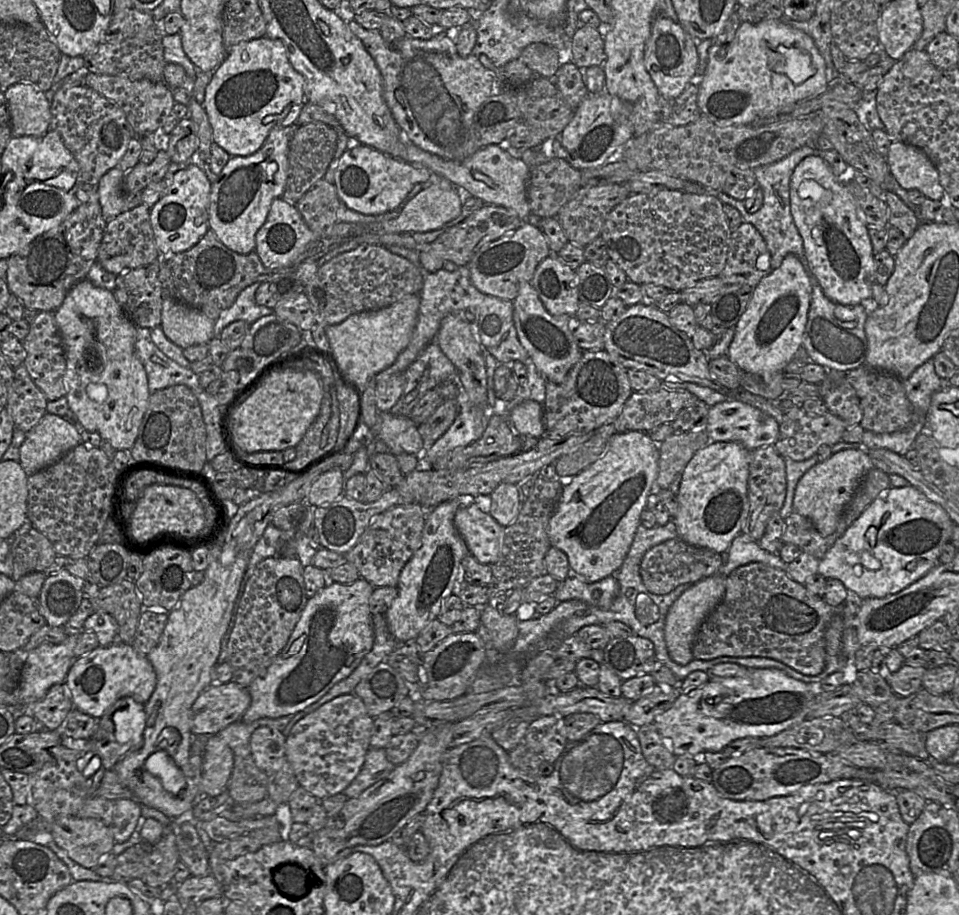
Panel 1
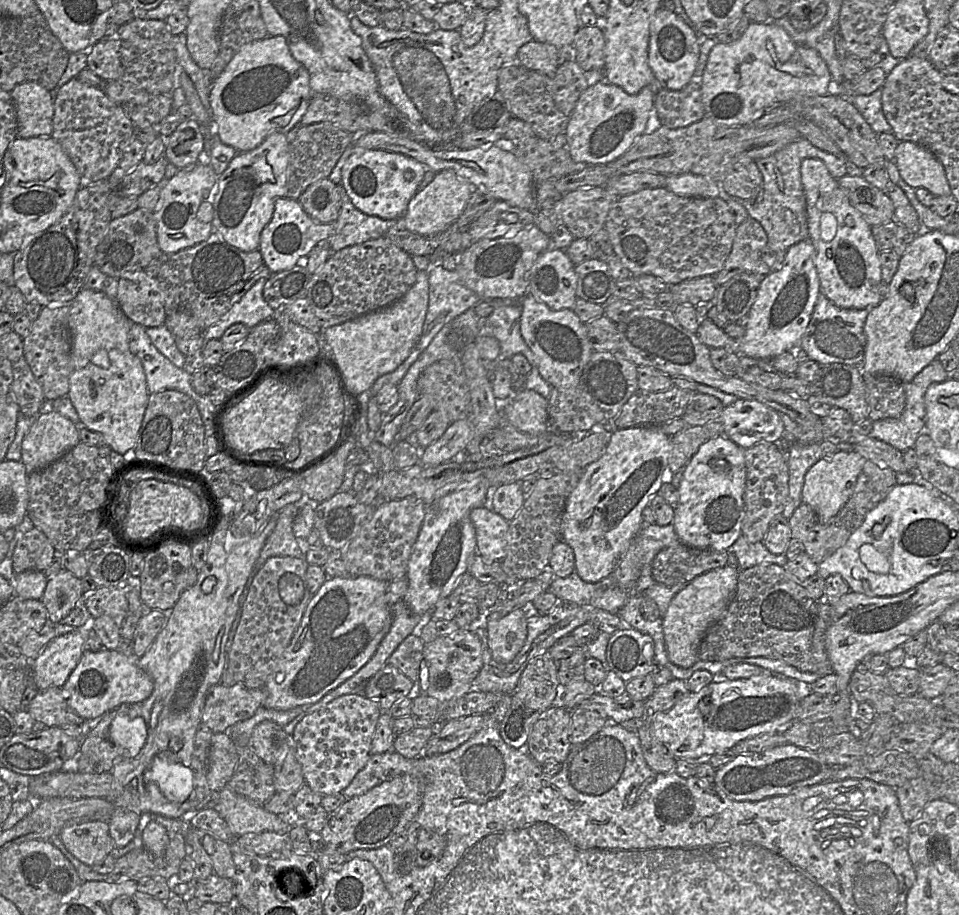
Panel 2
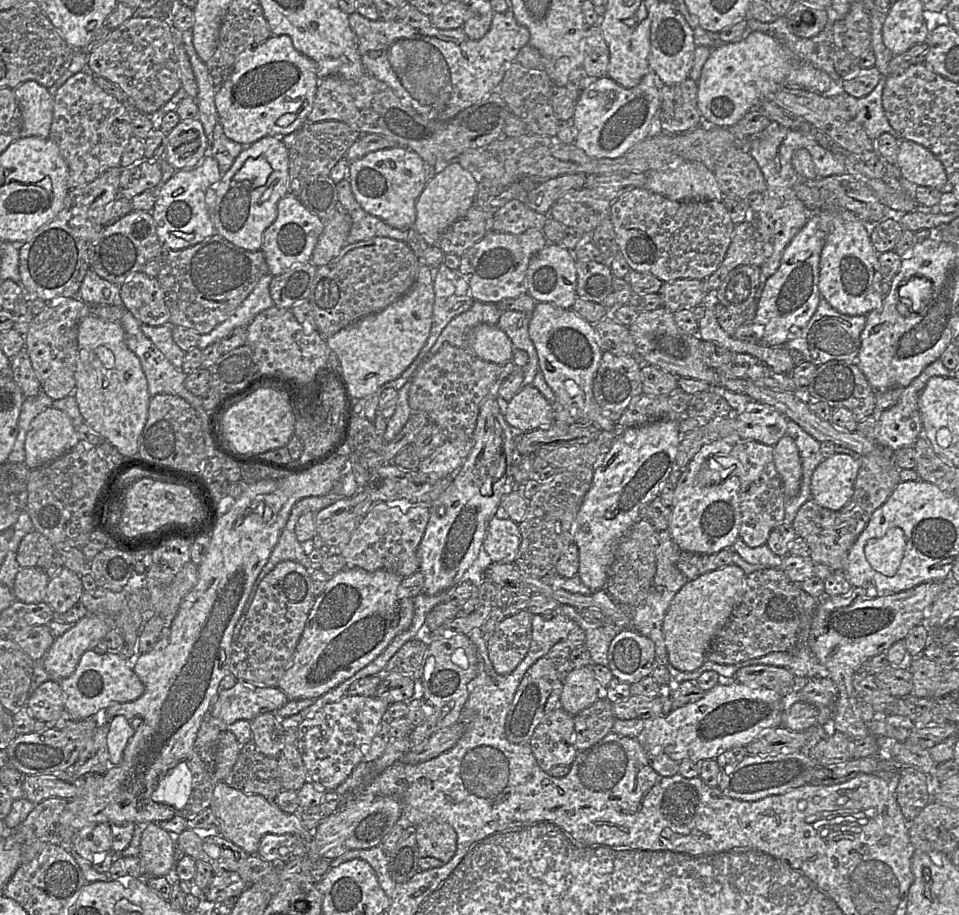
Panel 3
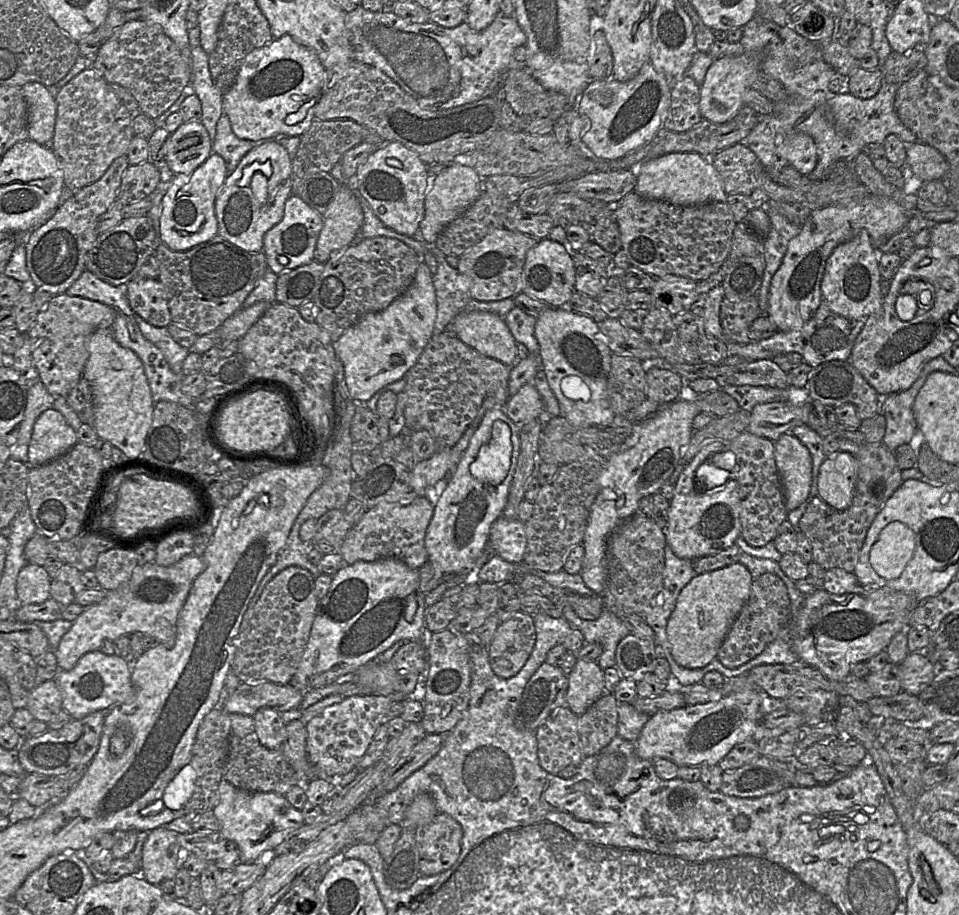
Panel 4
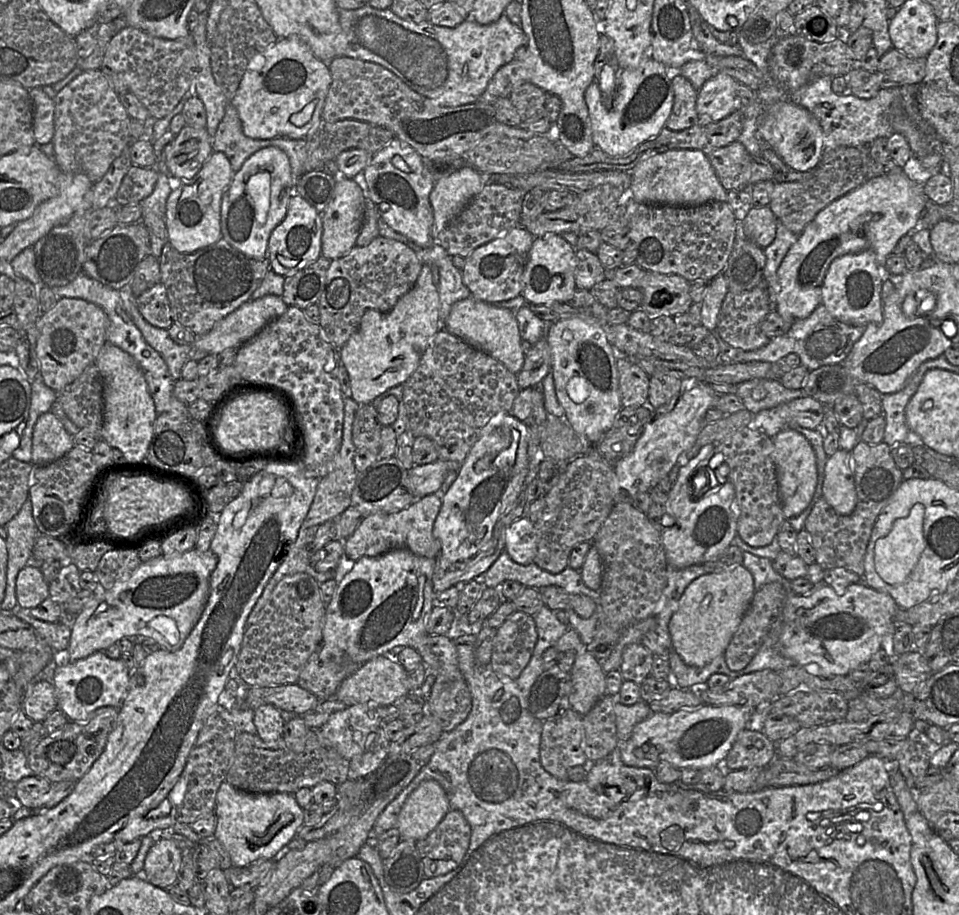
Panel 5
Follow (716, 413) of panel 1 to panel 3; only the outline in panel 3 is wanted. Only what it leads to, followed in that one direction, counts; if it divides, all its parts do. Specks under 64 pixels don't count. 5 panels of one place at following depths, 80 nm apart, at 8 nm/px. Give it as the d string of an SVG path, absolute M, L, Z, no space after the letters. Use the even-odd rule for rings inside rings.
M750 401L740 413L735 413L737 435L741 440L754 440L774 446L786 435L790 420L770 405Z

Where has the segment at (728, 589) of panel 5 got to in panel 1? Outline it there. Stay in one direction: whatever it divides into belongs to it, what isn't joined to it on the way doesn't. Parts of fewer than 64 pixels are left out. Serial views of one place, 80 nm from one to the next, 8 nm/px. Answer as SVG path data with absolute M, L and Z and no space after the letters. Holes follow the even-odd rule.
M716 573L691 585L671 605L666 615L665 642L673 661L687 665L694 659L692 650L697 632L706 617L722 601L725 590L726 577Z

